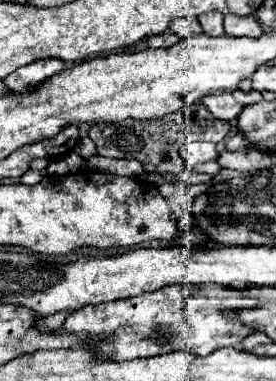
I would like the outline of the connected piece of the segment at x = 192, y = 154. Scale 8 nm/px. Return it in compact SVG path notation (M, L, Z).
M186 143L180 147L180 156L188 167L218 159L218 149L214 143Z

